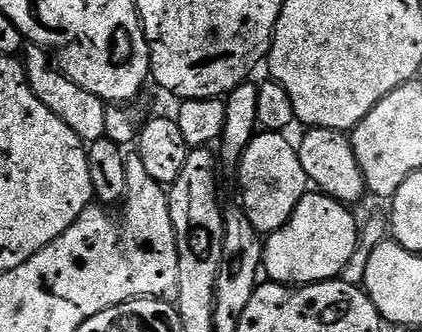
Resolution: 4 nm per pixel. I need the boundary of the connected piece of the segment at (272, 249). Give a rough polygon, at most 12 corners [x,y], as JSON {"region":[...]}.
{"region":[[307,193],[264,240],[274,283],[340,276],[359,242],[350,208]]}

